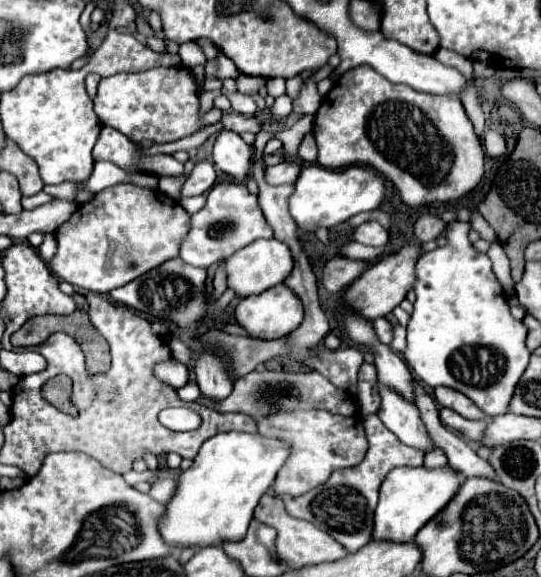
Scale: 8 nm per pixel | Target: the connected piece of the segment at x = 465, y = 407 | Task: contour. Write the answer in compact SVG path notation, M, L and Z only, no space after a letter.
M436 387L434 389L436 401L442 407L448 407L452 411L456 411L458 415L466 417L466 419L490 419L486 413L482 413L482 409L478 409L466 395L450 389L450 387Z

